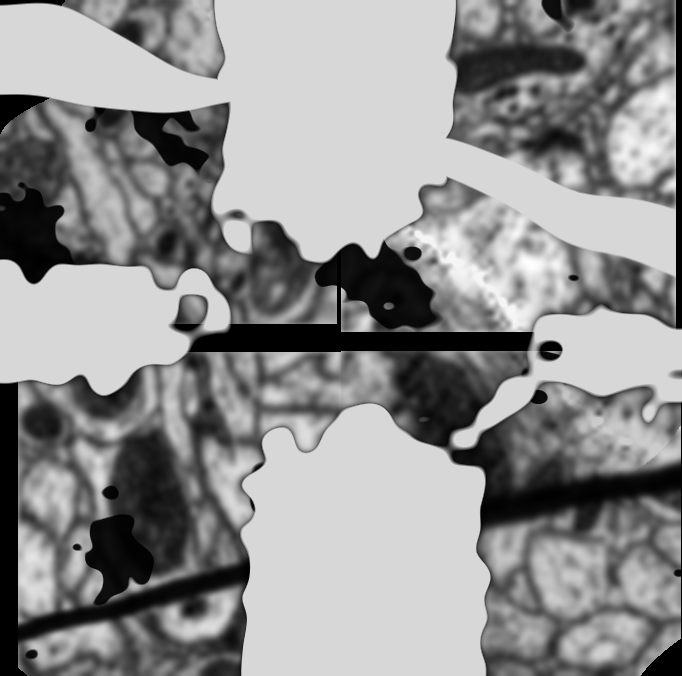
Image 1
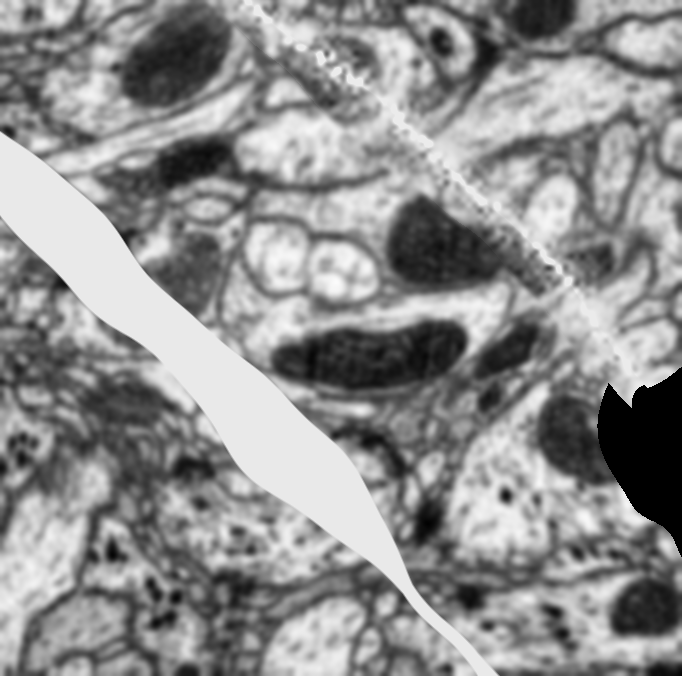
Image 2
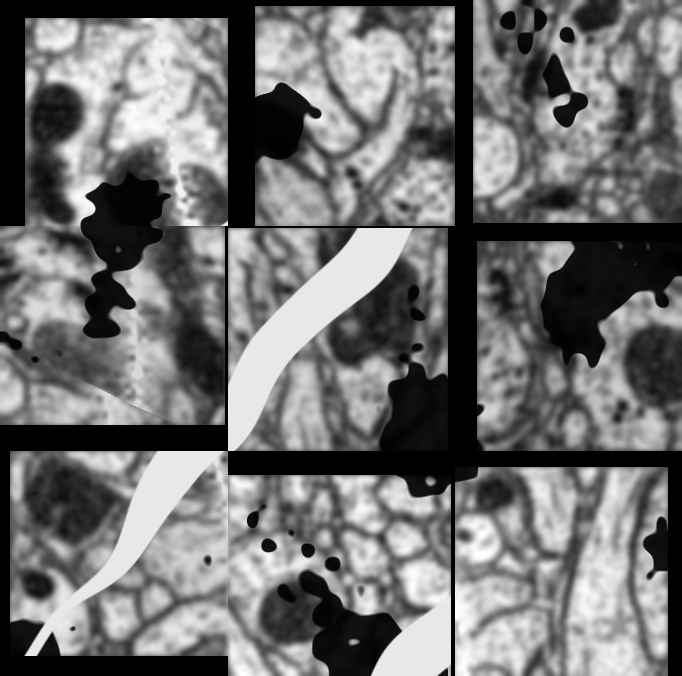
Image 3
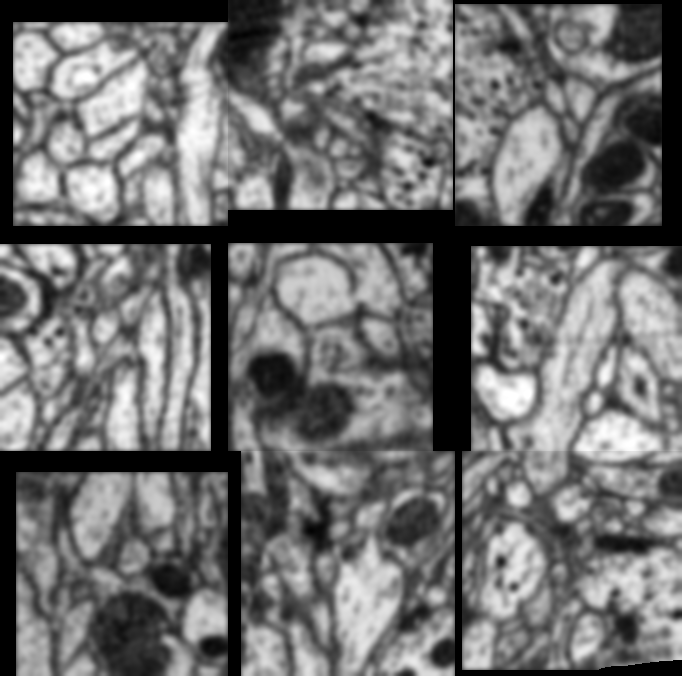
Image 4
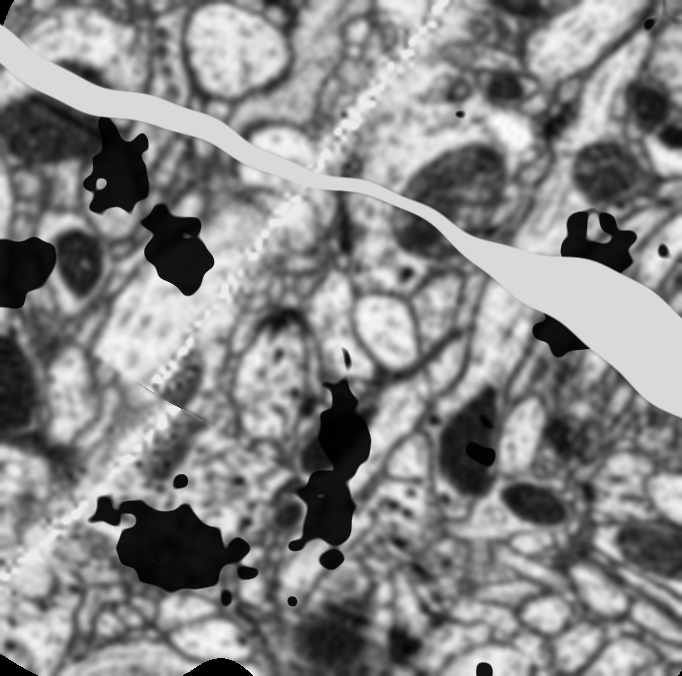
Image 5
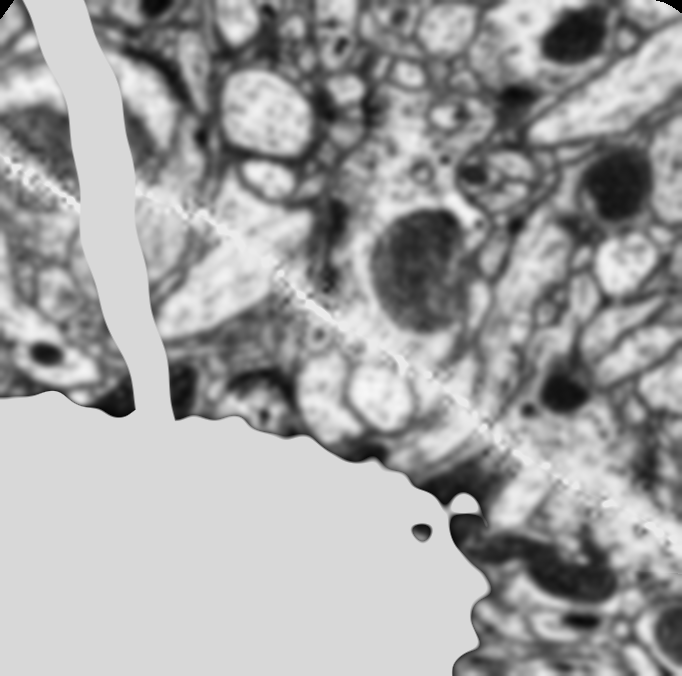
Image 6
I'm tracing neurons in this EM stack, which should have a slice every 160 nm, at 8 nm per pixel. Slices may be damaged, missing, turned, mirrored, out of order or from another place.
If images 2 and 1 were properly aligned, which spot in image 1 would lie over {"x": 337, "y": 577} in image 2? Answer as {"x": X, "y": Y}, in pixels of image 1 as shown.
{"x": 579, "y": 267}

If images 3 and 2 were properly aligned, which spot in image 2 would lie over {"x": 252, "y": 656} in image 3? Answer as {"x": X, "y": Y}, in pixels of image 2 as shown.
{"x": 214, "y": 100}

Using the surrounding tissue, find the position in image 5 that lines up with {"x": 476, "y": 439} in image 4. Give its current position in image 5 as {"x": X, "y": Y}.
{"x": 378, "y": 120}

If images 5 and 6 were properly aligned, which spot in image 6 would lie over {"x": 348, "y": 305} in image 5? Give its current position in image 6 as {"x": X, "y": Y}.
{"x": 347, "y": 370}

